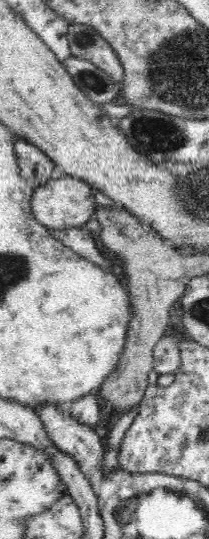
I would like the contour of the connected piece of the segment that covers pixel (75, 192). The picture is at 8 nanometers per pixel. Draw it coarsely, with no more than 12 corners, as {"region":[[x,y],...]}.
{"region":[[79,178],[37,185],[33,216],[49,230],[84,226],[98,203]]}

